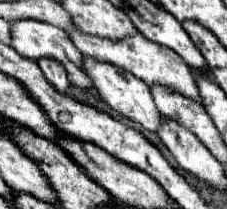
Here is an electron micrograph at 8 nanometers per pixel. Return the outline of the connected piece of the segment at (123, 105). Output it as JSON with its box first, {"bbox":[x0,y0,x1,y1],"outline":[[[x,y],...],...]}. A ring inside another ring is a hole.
{"bbox":[83,56,161,132],"outline":[[[83,56],[83,62],[85,62],[85,74],[91,78],[93,86],[97,88],[99,96],[113,108],[117,110],[119,114],[139,122],[143,128],[155,132],[157,130],[157,120],[161,118],[159,110],[155,108],[155,102],[151,98],[151,92],[149,92],[149,86],[145,82],[141,82],[137,76],[129,74],[127,70],[119,70],[117,66],[111,66],[109,62],[99,62],[99,60],[93,60],[93,56]]]}

